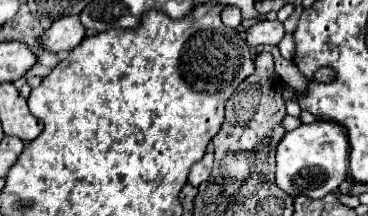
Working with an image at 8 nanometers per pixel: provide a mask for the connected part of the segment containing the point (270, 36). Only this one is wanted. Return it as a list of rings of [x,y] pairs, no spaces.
[[[263,20],[263,22],[257,22],[253,24],[249,30],[247,30],[247,36],[245,36],[245,42],[253,48],[253,46],[259,46],[259,44],[279,44],[281,38],[283,38],[285,30],[283,30],[283,24],[279,20]]]

